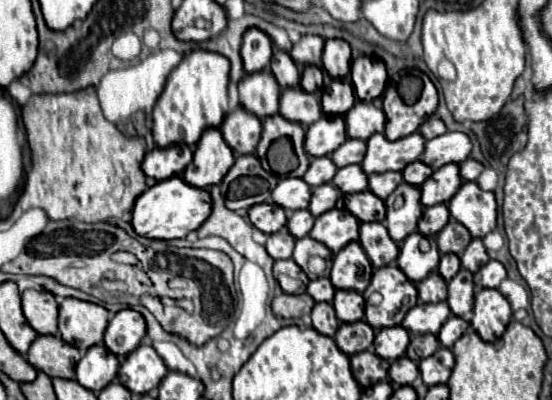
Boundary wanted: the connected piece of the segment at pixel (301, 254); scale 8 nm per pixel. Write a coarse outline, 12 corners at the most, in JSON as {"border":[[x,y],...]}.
{"border":[[311,236],[295,242],[293,260],[307,272],[307,260],[327,260],[323,276],[331,272],[331,252]]}

